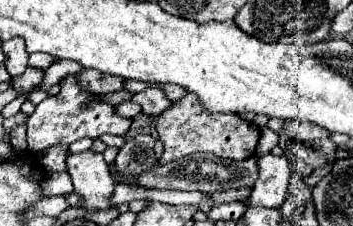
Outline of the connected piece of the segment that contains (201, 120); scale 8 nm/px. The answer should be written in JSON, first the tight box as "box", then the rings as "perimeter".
{"box":[155,93,259,165],"perimeter":[[[187,93],[183,99],[173,101],[171,107],[165,113],[161,113],[161,117],[157,117],[155,129],[159,133],[159,139],[165,145],[163,155],[157,161],[159,165],[183,159],[183,157],[187,157],[191,153],[197,153],[197,151],[213,153],[219,159],[239,161],[239,159],[247,159],[247,157],[255,155],[255,147],[257,147],[257,141],[259,141],[259,129],[255,125],[247,123],[238,114],[207,113],[201,107],[195,93]]]}

